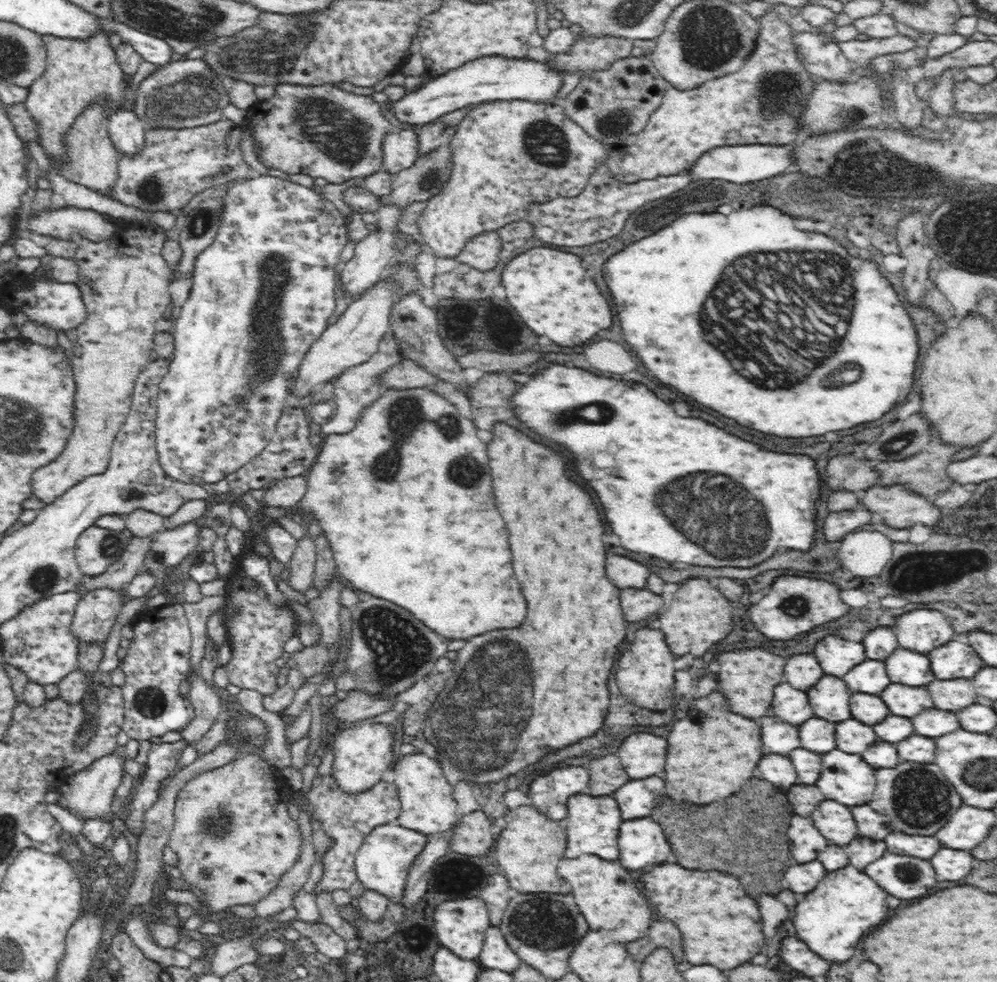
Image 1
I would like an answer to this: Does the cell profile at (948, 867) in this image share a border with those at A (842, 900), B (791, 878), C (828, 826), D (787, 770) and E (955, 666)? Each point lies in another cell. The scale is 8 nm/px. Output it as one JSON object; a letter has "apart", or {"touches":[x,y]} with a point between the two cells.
{"A":"apart","B":"apart","C":"apart","D":"apart","E":"apart"}

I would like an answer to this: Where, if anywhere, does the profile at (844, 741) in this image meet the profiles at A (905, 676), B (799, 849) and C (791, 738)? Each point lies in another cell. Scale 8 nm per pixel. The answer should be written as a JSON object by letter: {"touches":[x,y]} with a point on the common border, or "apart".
{"A":"apart","B":"apart","C":"apart"}

